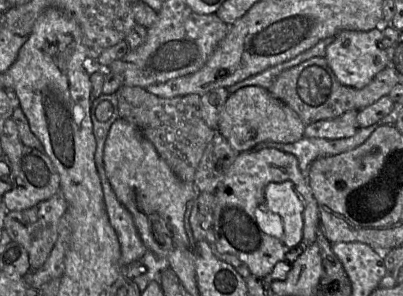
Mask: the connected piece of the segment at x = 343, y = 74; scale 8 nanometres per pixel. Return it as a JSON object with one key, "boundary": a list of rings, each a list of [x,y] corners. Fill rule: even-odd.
{"boundary":[[[382,28],[370,31],[343,30],[335,36],[325,51],[325,59],[337,80],[345,86],[363,88],[387,67],[387,49],[382,47]]]}

